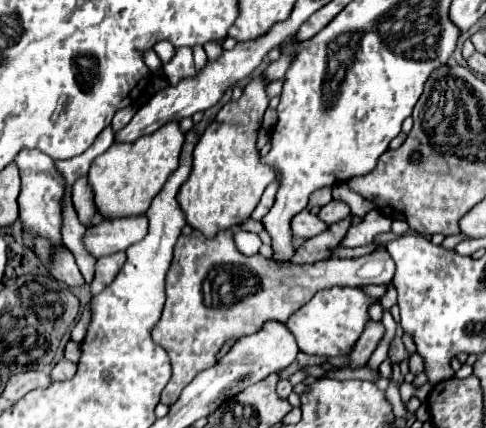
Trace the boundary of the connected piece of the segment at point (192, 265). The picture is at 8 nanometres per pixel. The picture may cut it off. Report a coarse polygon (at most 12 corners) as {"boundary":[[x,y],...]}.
{"boundary":[[234,231],[181,234],[152,339],[162,403],[230,337],[334,285],[388,285],[386,249],[278,267]]}

